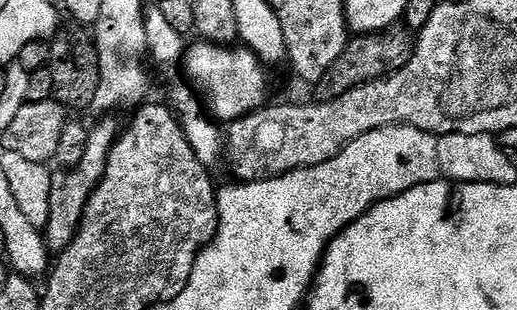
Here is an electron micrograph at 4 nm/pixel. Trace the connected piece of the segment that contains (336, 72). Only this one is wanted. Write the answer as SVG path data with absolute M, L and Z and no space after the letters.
M395 27L373 35L355 36L346 42L346 50L340 55L340 59L336 59L336 63L332 63L332 67L328 67L328 71L324 71L324 75L313 86L315 98L318 101L331 101L352 91L352 87L392 76L412 59L415 44L415 34L405 27Z

